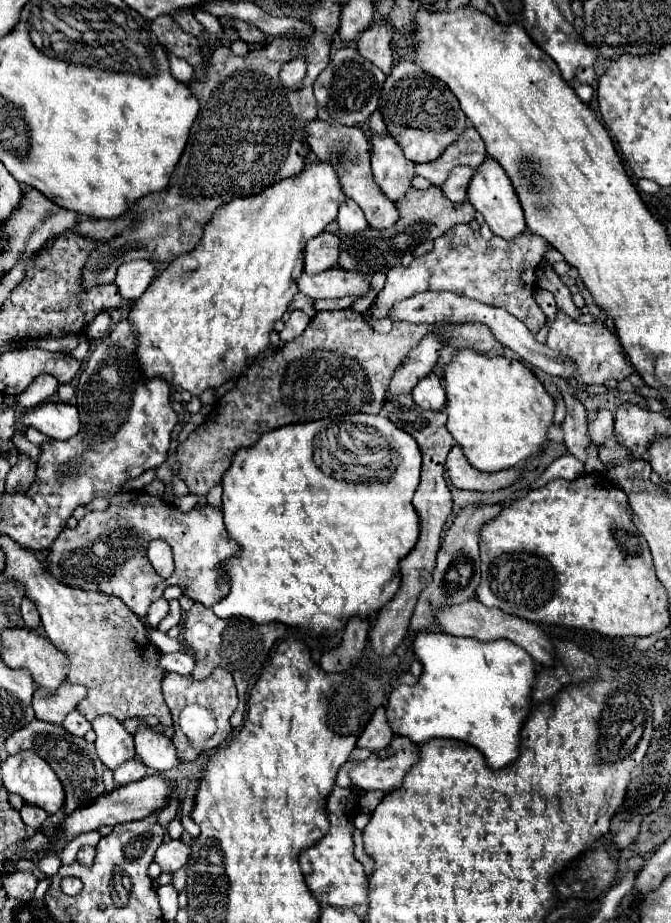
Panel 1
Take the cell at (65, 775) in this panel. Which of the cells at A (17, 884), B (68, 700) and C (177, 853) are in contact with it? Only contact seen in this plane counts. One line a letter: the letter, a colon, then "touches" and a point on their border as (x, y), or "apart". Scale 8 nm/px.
A: apart
B: touches (47, 722)
C: apart

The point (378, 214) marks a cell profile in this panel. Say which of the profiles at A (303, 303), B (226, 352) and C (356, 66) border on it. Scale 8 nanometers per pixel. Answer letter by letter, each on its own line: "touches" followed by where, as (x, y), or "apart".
A: apart
B: touches (337, 171)
C: touches (337, 124)

